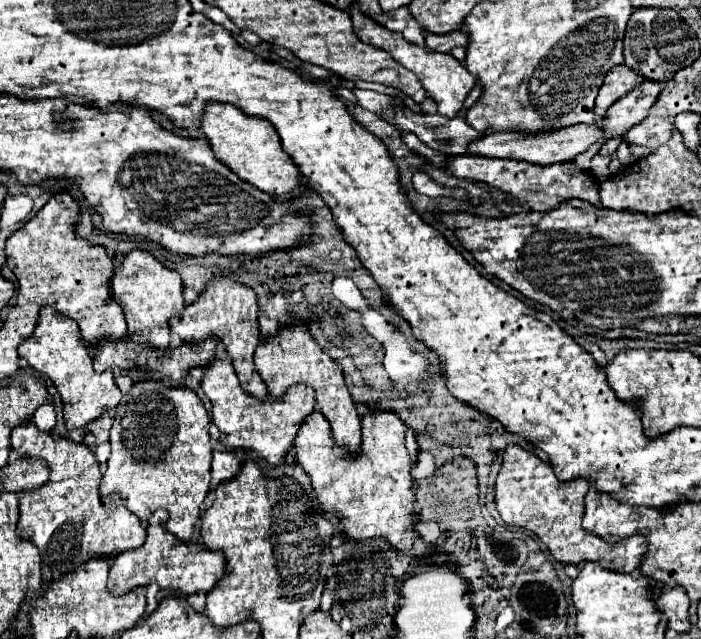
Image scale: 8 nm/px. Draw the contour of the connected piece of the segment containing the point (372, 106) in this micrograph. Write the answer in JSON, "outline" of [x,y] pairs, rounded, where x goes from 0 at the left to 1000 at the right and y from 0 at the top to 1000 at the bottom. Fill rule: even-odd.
{"outline":[[[506,139],[504,146],[506,146],[512,164],[518,171],[532,174],[532,177],[541,177],[546,167],[561,167],[558,152],[552,152],[552,149],[544,149],[544,146],[535,146],[535,142],[518,142],[518,139]]]}

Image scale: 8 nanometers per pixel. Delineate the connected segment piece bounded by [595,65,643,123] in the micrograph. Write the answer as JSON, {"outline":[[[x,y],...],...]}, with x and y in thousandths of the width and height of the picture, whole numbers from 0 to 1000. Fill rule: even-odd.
{"outline":[[[892,102],[874,105],[874,111],[869,111],[869,117],[863,121],[863,127],[860,127],[857,139],[854,139],[852,158],[849,158],[849,183],[852,183],[852,192],[857,186],[863,186],[866,171],[877,158],[883,158],[889,149],[894,149],[897,142],[903,142],[914,130],[917,130],[914,117],[903,117],[903,111],[897,111],[897,105],[892,105]]]}

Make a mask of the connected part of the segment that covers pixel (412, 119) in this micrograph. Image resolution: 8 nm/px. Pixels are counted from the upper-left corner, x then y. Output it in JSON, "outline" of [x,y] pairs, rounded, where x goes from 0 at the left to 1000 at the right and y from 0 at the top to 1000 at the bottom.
{"outline":[[[563,167],[563,189],[566,189],[572,205],[592,208],[606,227],[612,227],[615,233],[635,239],[635,243],[663,243],[666,227],[692,211],[692,205],[678,205],[660,183],[638,186],[638,183],[629,183],[629,180],[595,180],[586,171],[569,171],[569,167]]]}

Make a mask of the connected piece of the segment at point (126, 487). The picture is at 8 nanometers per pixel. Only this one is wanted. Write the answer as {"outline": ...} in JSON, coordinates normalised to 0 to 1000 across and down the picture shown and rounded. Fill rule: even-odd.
{"outline":[[[195,596],[190,609],[164,637],[164,659],[158,668],[158,715],[144,753],[144,775],[173,772],[178,793],[201,815],[221,797],[241,800],[238,828],[258,847],[270,847],[275,822],[284,812],[284,790],[300,768],[302,696],[298,670],[301,656],[281,615],[270,606],[244,606],[233,596]]]}

